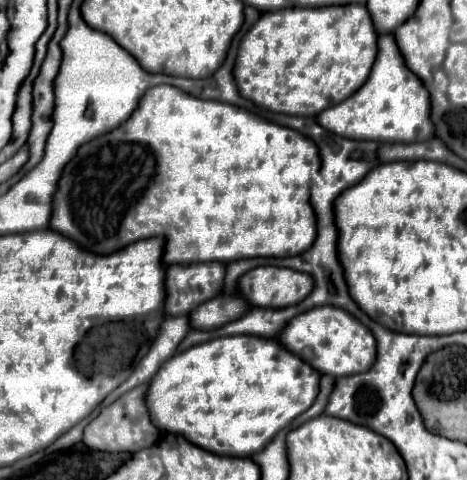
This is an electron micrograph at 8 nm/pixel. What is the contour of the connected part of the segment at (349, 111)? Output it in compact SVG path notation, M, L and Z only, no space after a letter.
M394 35L378 37L378 55L370 71L370 79L350 99L328 107L316 117L318 125L326 131L346 139L364 139L376 143L414 143L434 137L430 123L430 95L420 79L404 65Z

